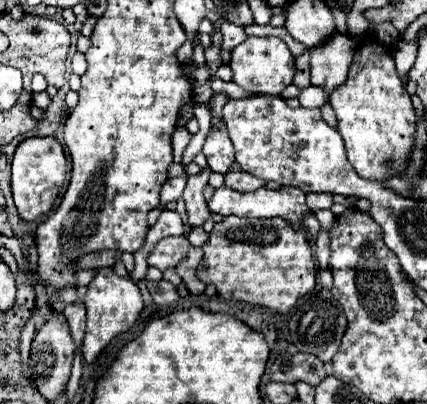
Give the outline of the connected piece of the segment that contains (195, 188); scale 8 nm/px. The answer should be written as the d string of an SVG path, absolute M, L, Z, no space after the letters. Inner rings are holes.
M202 168L200 174L196 176L188 176L188 184L186 184L186 190L182 194L184 202L186 202L186 210L188 210L188 216L190 216L190 224L192 226L202 226L204 220L210 216L210 210L206 206L206 200L204 200L204 186L208 184L208 176L210 176L210 168Z

